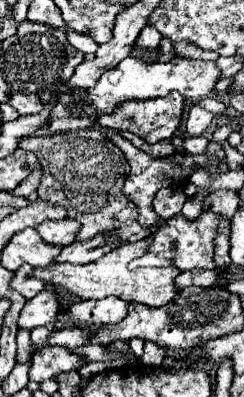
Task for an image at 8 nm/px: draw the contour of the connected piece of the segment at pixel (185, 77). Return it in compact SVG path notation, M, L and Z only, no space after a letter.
M132 56L124 58L114 70L102 74L98 84L92 90L72 90L60 98L60 102L52 108L52 118L48 124L50 134L68 132L68 130L82 130L96 124L96 118L102 114L112 114L114 108L124 100L148 100L158 96L168 96L170 92L178 90L186 98L208 98L214 92L216 82L220 80L220 70L214 62L204 60L186 60L174 58L166 64L144 64Z

